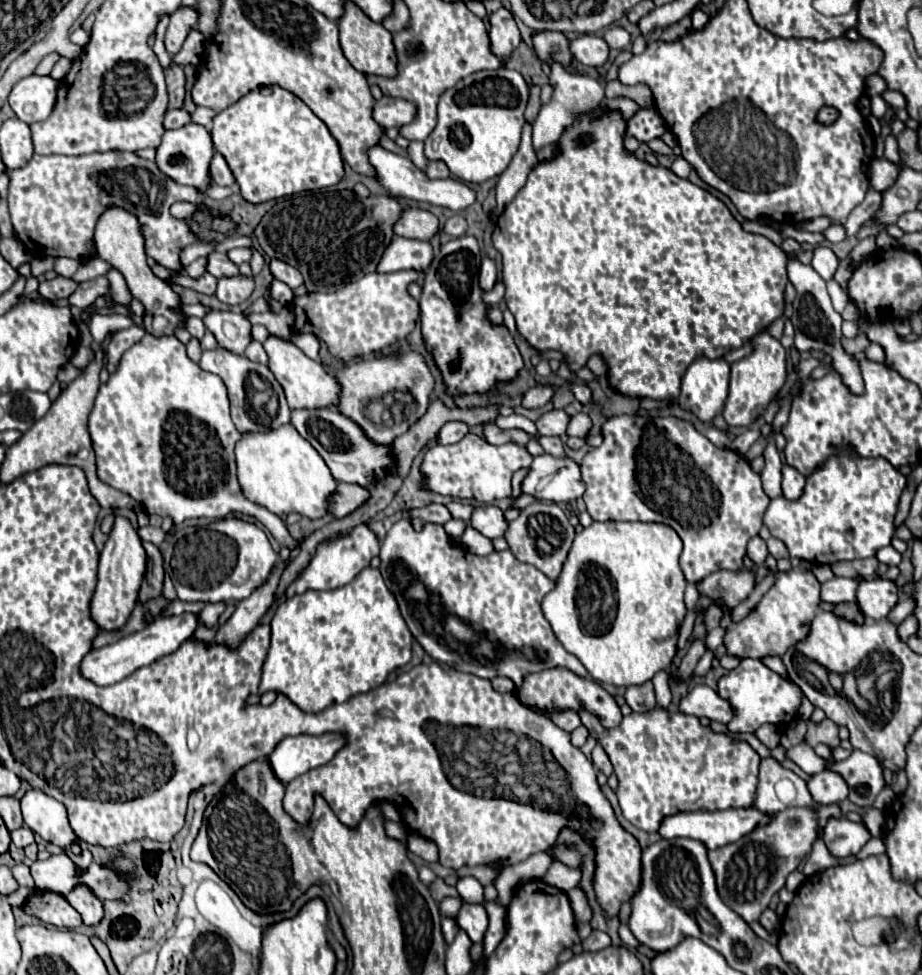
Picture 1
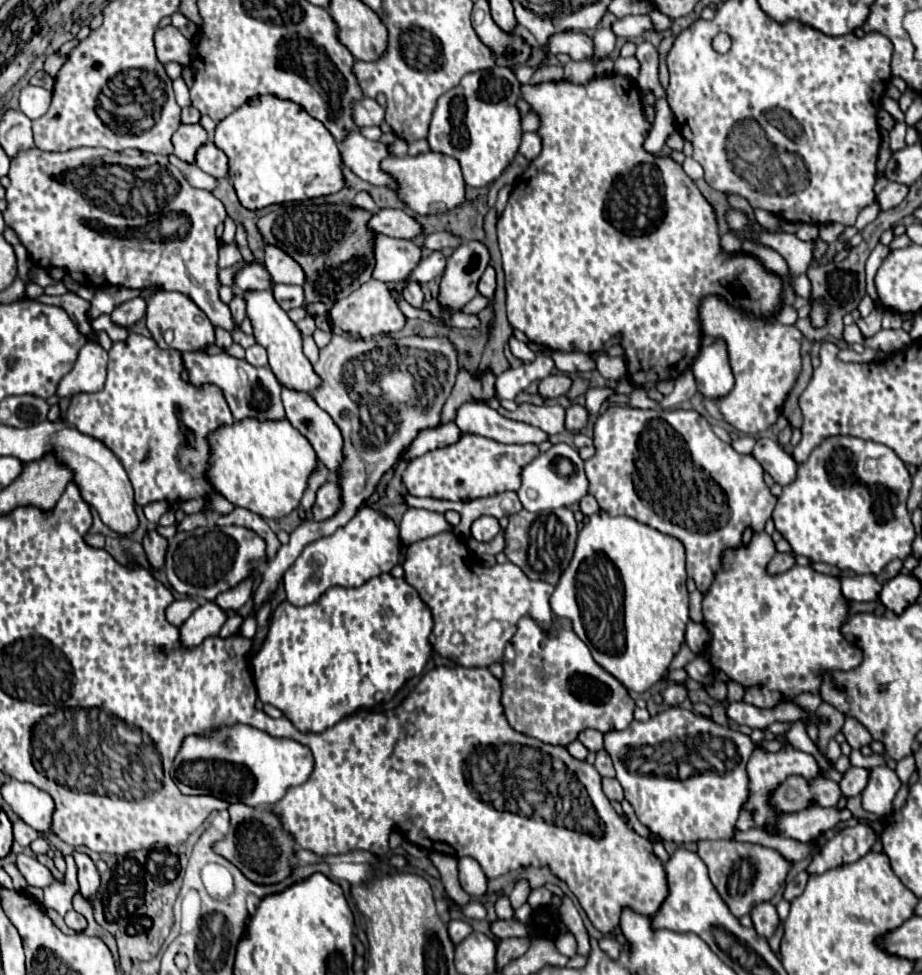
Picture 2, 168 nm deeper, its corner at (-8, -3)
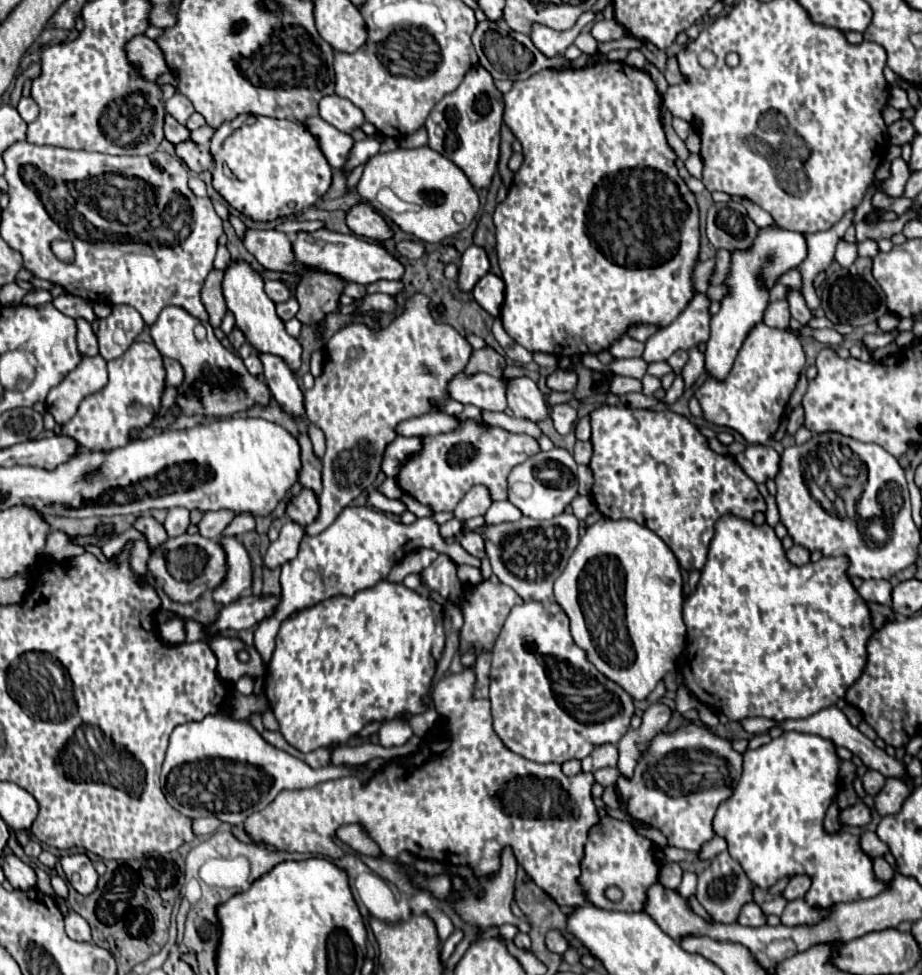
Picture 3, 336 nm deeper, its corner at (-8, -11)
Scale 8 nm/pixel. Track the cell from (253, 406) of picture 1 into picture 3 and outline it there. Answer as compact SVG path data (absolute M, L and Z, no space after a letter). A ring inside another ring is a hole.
M163 357L163 365L165 365L165 385L177 387L183 381L183 369L179 367L179 363L175 363L173 359L167 359L167 357Z

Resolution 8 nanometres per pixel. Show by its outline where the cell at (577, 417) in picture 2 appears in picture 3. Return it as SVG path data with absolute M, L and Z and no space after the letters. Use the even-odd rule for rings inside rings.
M567 403L553 405L553 407L551 407L551 419L553 419L553 423L555 423L555 429L557 429L561 435L565 435L565 433L569 433L569 431L573 429L573 423L575 423L575 419L577 419L577 411L575 411L571 405L567 405Z

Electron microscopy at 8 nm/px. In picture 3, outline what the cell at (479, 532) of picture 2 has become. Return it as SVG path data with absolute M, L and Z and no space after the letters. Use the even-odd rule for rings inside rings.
M471 531L471 533L463 535L463 537L459 539L459 543L461 543L461 547L463 547L469 555L479 557L479 559L485 557L485 555L483 555L483 539L479 539L479 533L477 533L477 531Z

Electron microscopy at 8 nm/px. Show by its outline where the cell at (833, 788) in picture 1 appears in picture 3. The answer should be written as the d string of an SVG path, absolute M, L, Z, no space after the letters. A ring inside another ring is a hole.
M871 769L863 775L863 787L869 795L877 795L883 789L883 785L885 785L885 777L879 771Z

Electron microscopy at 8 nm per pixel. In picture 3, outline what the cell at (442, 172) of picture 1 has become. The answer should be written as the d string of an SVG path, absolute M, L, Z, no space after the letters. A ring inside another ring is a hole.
M427 145L417 147L417 149L395 149L395 151L377 153L377 155L369 157L365 161L363 175L355 189L383 217L391 219L401 231L415 235L423 243L439 243L441 239L463 231L479 211L477 191L473 189L473 185L469 183L465 173L453 161L449 161L447 157L443 157L441 153L433 151ZM383 187L389 187L399 199L413 203L415 209L405 211L405 213L393 213L393 211L385 209L377 201L377 191ZM455 213L461 213L465 217L465 221L457 223Z

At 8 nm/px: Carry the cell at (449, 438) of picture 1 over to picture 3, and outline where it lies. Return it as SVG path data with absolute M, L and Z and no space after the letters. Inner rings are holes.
M395 437L383 453L383 461L381 461L381 471L387 477L395 477L399 471L399 465L407 461L407 455L413 455L415 451L419 451L419 437L415 439L403 439L403 437Z

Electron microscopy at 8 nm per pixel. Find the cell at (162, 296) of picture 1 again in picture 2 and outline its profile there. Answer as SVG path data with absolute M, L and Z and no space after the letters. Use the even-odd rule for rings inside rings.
M161 289L147 299L147 329L151 331L153 339L157 341L157 345L161 349L193 351L193 349L203 349L205 345L215 341L215 329L211 327L211 321L207 319L207 315L203 315L203 311L199 307L195 307L195 303L187 295L175 293L175 291ZM165 329L173 329L173 333L175 333L171 343L165 343L165 339L163 339Z

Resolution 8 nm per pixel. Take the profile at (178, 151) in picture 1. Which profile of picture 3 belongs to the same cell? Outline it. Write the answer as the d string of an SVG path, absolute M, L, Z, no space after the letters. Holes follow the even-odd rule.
M165 113L165 139L171 141L173 145L175 143L181 143L183 139L189 139L189 129L181 123L177 123L169 113Z

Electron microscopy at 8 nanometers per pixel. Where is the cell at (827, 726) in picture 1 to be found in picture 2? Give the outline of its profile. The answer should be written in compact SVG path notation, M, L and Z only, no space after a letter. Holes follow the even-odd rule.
M847 717L843 727L841 727L841 733L845 735L847 743L853 747L853 749L861 749L863 745L869 745L871 743L871 737L867 733L867 729L857 721L857 719L851 719Z

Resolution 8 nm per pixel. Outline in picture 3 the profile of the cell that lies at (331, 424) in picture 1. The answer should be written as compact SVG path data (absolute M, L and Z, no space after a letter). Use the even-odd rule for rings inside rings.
M259 353L259 359L265 367L265 381L275 395L275 401L291 415L303 415L303 395L301 389L297 387L297 379L287 367L287 363L271 353Z

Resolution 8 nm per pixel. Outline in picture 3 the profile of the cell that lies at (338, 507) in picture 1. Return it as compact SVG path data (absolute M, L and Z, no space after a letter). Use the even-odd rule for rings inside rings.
M301 489L299 495L291 497L285 513L295 521L299 523L301 527L309 525L315 521L315 515L319 513L319 503L317 503L317 495L313 491L307 491L307 489Z

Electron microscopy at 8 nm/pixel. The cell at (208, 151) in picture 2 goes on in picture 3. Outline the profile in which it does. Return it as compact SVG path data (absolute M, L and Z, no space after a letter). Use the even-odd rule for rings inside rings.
M181 141L175 145L175 153L193 173L201 173L205 169L211 171L211 153L207 147L193 141Z

